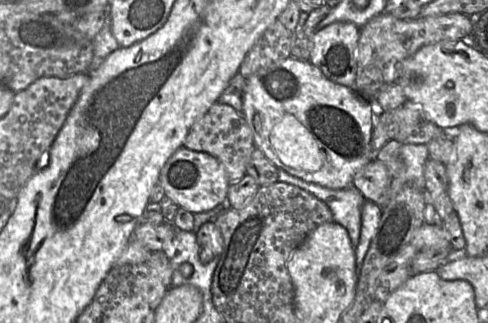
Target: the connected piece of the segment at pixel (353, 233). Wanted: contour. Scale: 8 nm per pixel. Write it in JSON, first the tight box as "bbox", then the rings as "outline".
{"bbox":[278,169,366,248],"outline":[[[281,169],[278,171],[278,182],[297,186],[325,202],[333,214],[334,222],[346,228],[352,246],[354,248],[358,246],[361,208],[366,201],[358,189],[355,187],[339,190],[325,188],[292,176]]]}

